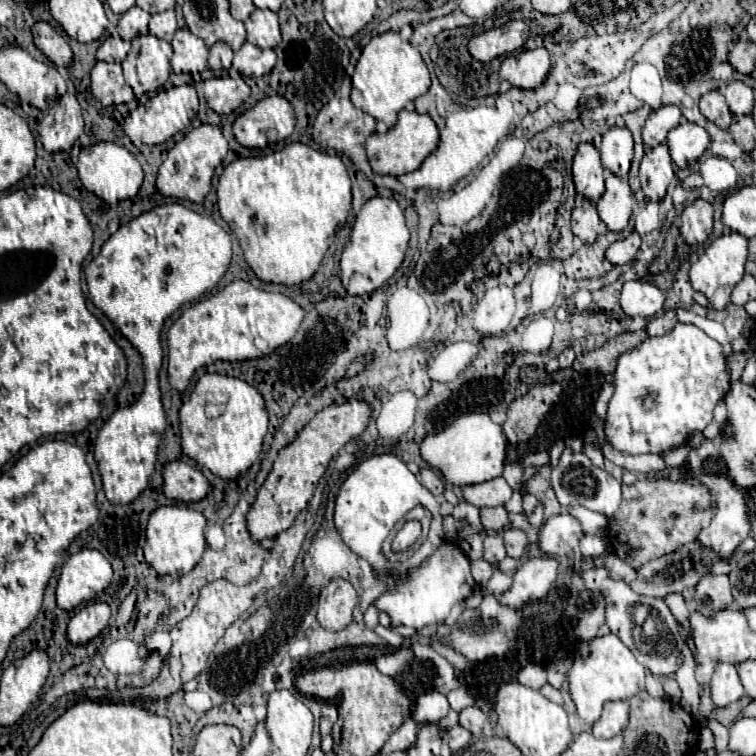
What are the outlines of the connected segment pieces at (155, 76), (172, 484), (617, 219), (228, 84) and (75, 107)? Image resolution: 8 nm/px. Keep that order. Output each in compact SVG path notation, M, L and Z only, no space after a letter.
M153 34L133 38L131 50L123 60L123 76L137 96L153 92L167 82L171 54L171 44L163 38Z
M169 462L163 470L163 494L173 500L197 502L205 498L209 482L201 470L187 462Z
M605 172L605 194L595 202L595 208L599 212L599 218L607 224L609 230L621 232L635 208L635 194L629 188L629 182Z
M219 76L203 82L203 94L209 108L213 108L217 114L229 114L247 100L250 88L242 78Z
M65 94L57 104L45 110L45 118L39 124L39 136L47 152L69 150L84 130L81 106L75 96Z

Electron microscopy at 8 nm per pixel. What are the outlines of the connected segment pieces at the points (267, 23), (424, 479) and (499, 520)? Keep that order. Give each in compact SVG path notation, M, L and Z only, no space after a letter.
M255 8L251 16L245 20L245 30L247 30L247 42L259 48L275 48L281 42L281 32L275 12Z
M421 468L419 478L421 478L421 484L429 492L433 492L433 496L443 496L443 478L433 468Z
M503 506L495 508L481 508L481 524L487 532L501 532L509 526L507 510Z

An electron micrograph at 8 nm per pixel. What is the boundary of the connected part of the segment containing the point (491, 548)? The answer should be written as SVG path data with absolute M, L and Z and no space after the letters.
M487 536L485 538L485 552L483 552L483 558L489 562L489 564L497 564L501 562L507 554L505 554L505 542L501 536Z

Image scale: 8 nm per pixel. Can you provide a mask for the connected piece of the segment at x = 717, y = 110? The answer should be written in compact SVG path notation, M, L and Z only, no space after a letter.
M711 90L701 98L701 112L707 120L713 120L721 128L729 128L729 122L733 118L725 96L719 90Z

